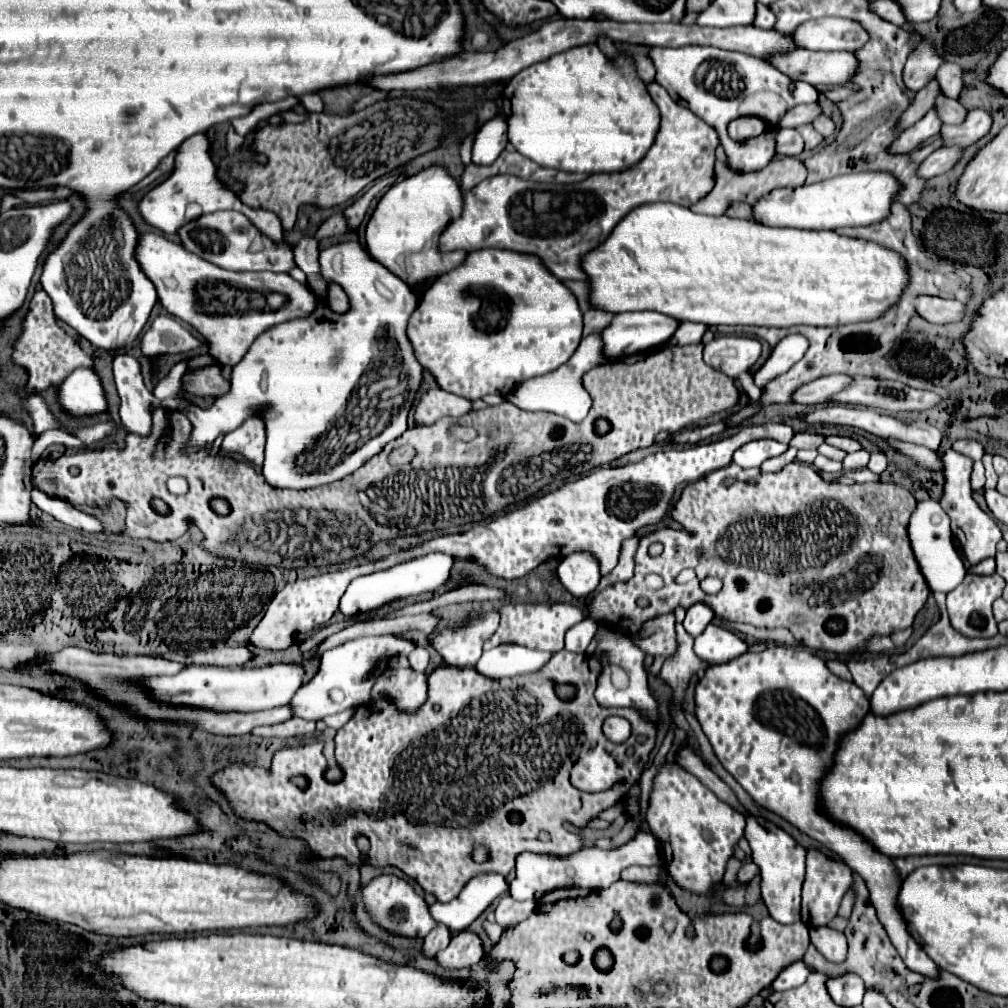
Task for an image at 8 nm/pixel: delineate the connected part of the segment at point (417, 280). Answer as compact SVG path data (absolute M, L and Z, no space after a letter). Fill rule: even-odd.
M440 164L422 168L420 172L390 186L390 190L378 200L366 224L366 244L370 256L392 270L410 288L420 288L430 278L436 278L464 262L466 252L440 252L438 236L444 228L462 214L462 192L458 182Z

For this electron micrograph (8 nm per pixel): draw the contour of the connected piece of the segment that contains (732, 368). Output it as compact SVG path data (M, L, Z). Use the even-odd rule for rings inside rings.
M718 336L704 346L704 362L732 378L750 370L760 354L760 340L744 336Z

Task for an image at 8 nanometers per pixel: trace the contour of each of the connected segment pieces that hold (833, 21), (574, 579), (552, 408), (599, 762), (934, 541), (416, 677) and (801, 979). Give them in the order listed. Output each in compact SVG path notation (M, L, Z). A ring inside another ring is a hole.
M818 18L800 24L796 30L796 42L806 50L860 50L870 34L850 18Z
M570 554L558 566L558 578L578 600L584 600L600 582L598 562L586 554Z
M592 332L588 336L582 338L580 346L576 348L574 356L560 368L556 368L554 372L548 372L540 378L532 378L528 382L522 382L514 392L508 394L508 400L512 404L516 404L522 410L530 410L530 412L552 412L558 416L564 416L572 422L582 422L592 406L592 400L588 396L588 392L582 386L582 376L602 364L604 360L604 342L602 342L602 332Z
M596 748L580 754L580 762L576 762L570 774L572 784L584 792L602 792L622 778L616 762L604 750Z
M936 500L918 502L916 512L912 514L910 524L908 524L908 534L910 534L910 544L912 544L912 550L914 550L914 556L920 564L920 570L922 570L930 590L932 592L954 590L964 580L966 568L964 568L960 554L954 548L952 532L950 532L950 518L942 510L940 502L936 502Z
M390 668L378 678L374 688L382 690L380 694L392 698L402 710L416 710L426 698L426 674L414 672L412 668Z
M802 960L790 964L788 968L784 968L784 970L778 974L776 982L772 982L772 990L788 990L788 988L802 986L802 984L806 982L806 978L808 978L808 970L810 970L810 968L808 968Z

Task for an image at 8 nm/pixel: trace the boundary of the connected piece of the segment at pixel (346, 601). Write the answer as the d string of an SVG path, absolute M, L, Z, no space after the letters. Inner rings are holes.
M434 552L434 554L426 554L422 558L416 558L416 560L408 560L404 564L398 564L398 566L392 566L384 572L360 576L360 578L352 580L348 590L344 592L344 596L340 600L340 612L344 614L344 618L352 618L354 614L374 612L374 610L378 610L378 608L382 608L398 598L418 596L418 594L426 594L426 592L432 594L448 582L452 564L454 564L452 558L448 558L446 554Z

